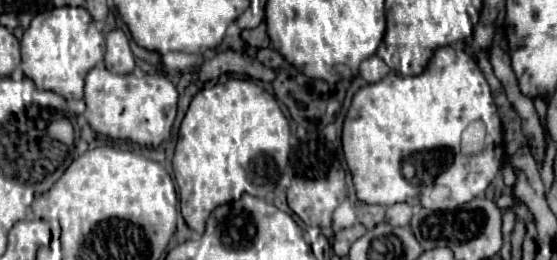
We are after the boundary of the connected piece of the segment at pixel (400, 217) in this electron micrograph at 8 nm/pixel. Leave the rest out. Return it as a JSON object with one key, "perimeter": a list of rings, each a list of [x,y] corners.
{"perimeter":[[[394,204],[386,208],[386,222],[392,226],[408,226],[412,218],[412,208],[408,204]]]}

